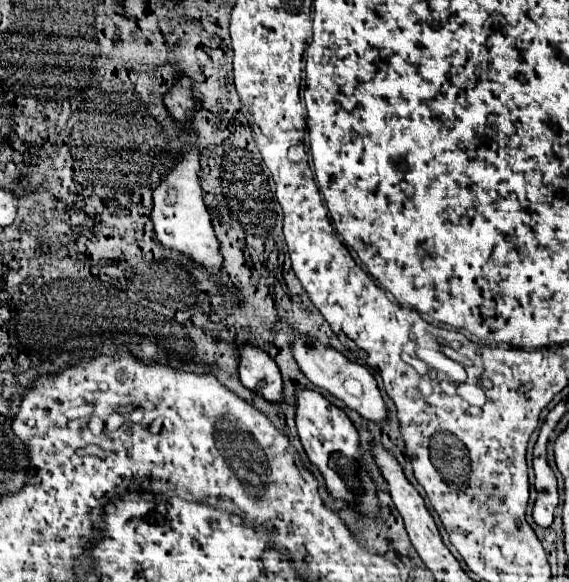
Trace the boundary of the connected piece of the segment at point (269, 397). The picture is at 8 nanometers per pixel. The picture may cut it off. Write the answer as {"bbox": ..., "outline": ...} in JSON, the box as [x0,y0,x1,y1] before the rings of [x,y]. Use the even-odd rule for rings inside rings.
{"bbox":[239,347,283,403],"outline":[[[243,347],[239,365],[241,383],[269,403],[283,403],[283,377],[279,367],[265,351]]]}

